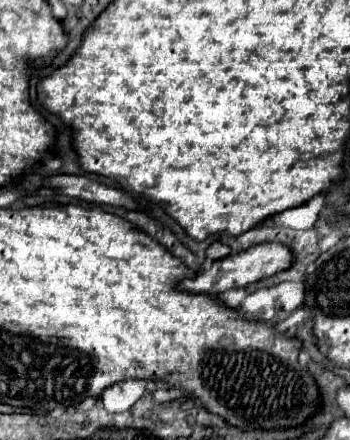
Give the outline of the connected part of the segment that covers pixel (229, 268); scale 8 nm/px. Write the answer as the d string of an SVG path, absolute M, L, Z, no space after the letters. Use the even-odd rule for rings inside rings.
M264 242L264 244L256 244L244 252L238 252L238 254L230 254L222 260L216 260L212 264L212 268L208 270L202 270L194 280L182 280L182 288L188 290L188 292L212 292L212 294L218 294L218 292L224 292L224 290L232 290L232 288L244 288L248 284L254 284L254 282L260 282L264 278L270 278L282 270L288 270L292 264L294 264L294 252L280 244L280 242Z

